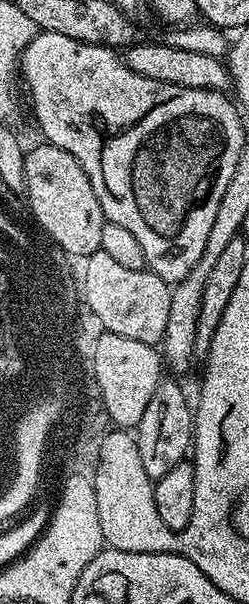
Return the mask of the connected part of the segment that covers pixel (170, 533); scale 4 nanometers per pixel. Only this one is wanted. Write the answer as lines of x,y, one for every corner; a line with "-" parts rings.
107,432
101,440
99,449
99,466
95,468
94,490
96,491
96,511
100,511
100,531
102,540
109,548
133,553
177,553
178,530
164,527
154,506
152,479
143,471
143,465
133,450
126,449
122,453
122,436
119,432

